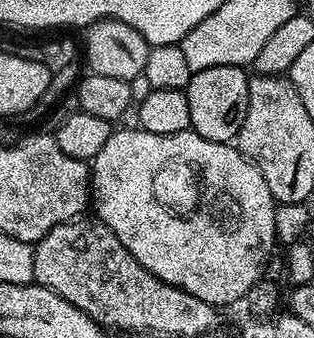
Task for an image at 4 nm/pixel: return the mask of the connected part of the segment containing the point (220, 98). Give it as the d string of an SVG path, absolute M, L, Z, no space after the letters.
M220 66L204 68L203 71L191 73L185 91L188 96L188 116L190 129L194 130L204 140L213 142L233 143L238 137L240 128L244 124L244 116L248 116L248 92L250 91L250 78L247 71L240 66Z

